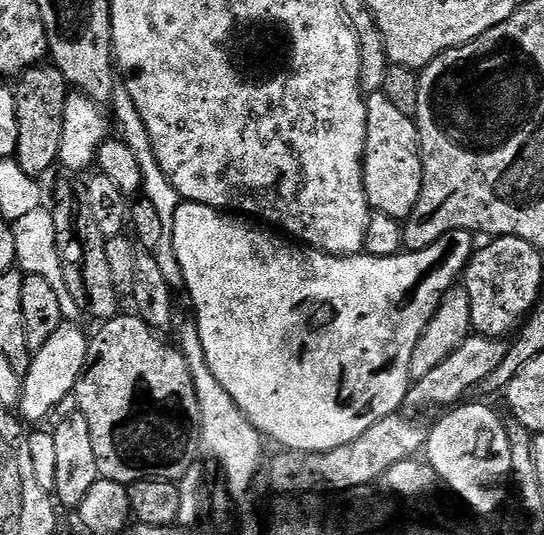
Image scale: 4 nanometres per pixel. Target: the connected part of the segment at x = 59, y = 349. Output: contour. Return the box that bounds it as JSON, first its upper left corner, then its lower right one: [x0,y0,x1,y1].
[18,322,88,421]

